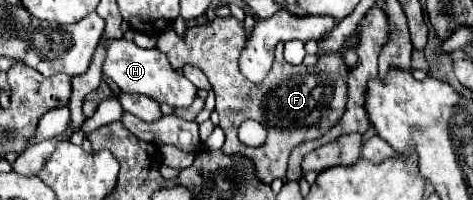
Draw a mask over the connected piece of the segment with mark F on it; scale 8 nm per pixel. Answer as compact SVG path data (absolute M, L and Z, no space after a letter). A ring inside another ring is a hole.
M215 16L213 22L207 26L189 28L185 38L179 38L171 28L167 32L161 32L157 38L157 48L169 56L169 62L175 70L179 70L181 64L195 64L207 74L217 100L219 126L227 136L221 152L227 156L229 154L247 156L253 162L257 180L261 180L263 184L271 184L275 178L285 176L287 160L295 146L309 140L317 140L343 116L347 102L347 72L349 72L347 64L343 62L343 52L357 48L359 34L351 32L351 36L345 38L343 46L337 52L319 56L319 62L309 68L303 64L301 66L287 64L283 58L283 42L279 42L275 48L273 68L259 86L245 80L243 74L239 72L237 58L243 50L243 40L245 34L243 30L237 30L235 16L227 18ZM247 118L261 122L269 132L267 142L259 148L247 148L237 138L237 128Z

